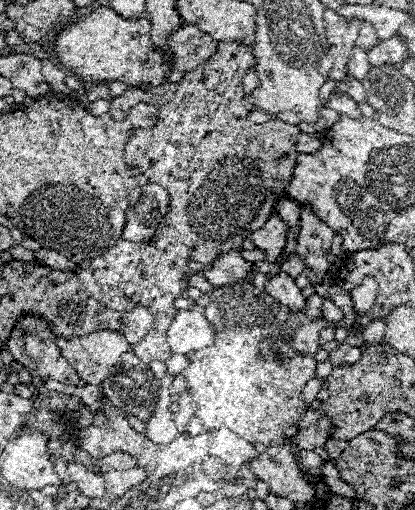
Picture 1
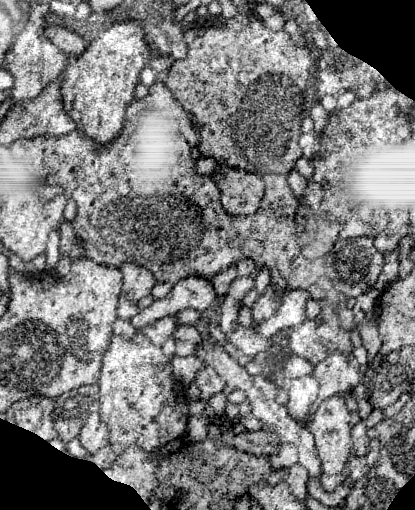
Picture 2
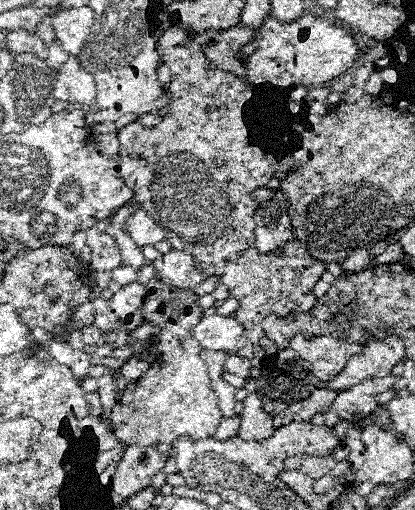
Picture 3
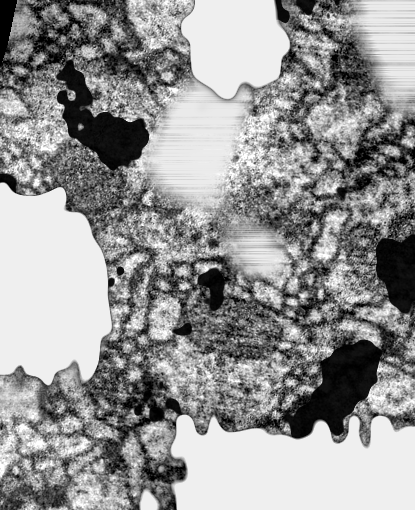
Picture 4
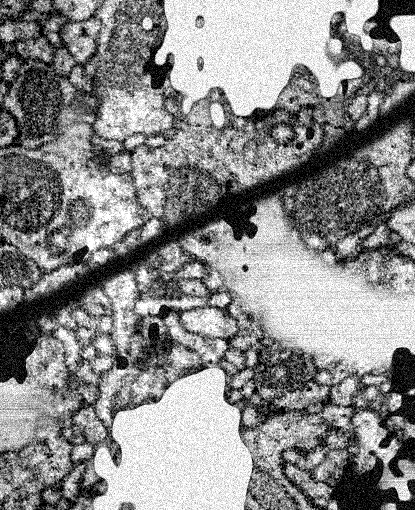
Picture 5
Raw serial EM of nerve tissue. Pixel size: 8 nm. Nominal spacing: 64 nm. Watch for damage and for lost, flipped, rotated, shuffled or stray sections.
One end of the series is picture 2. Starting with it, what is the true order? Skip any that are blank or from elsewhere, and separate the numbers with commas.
2, 5, 3, 1, 4

